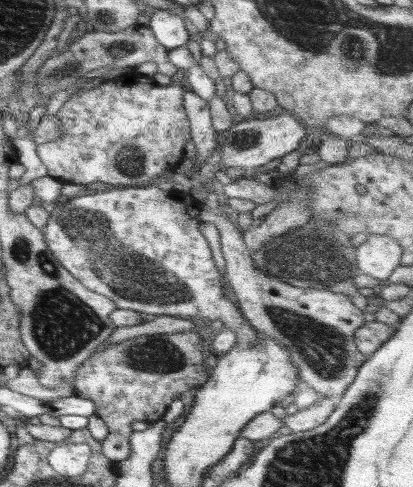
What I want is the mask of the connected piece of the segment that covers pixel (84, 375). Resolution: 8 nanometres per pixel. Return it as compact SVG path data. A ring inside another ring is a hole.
M192 330L183 333L149 334L129 338L107 346L86 359L76 371L74 382L75 395L90 399L95 404L95 415L107 425L109 435L101 441L101 453L112 461L123 461L131 455L130 435L134 432L132 423L136 421L153 422L162 419L167 406L175 396L199 387L207 382L209 375L203 359L202 332Z

